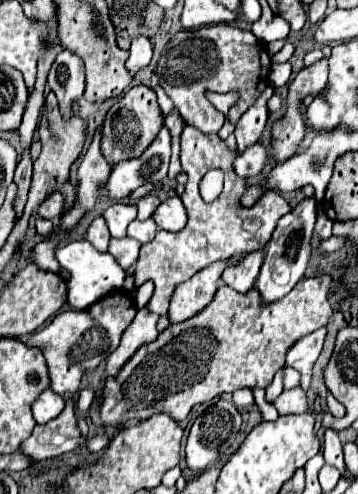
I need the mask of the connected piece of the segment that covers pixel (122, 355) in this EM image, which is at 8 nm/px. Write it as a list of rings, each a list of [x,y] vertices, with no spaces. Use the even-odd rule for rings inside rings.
[[[148,307],[138,309],[134,321],[128,325],[128,329],[122,335],[122,343],[118,345],[116,351],[110,353],[108,357],[108,365],[106,365],[106,375],[116,375],[118,369],[128,361],[128,357],[134,355],[134,351],[156,339],[158,331],[156,331],[156,323],[158,323],[158,315],[152,313]]]

